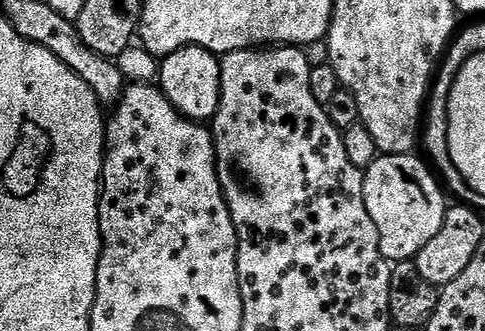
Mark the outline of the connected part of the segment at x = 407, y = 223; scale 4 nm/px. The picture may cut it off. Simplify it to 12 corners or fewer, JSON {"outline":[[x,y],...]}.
{"outline":[[380,155],[363,197],[389,262],[411,262],[449,204],[415,157]]}

